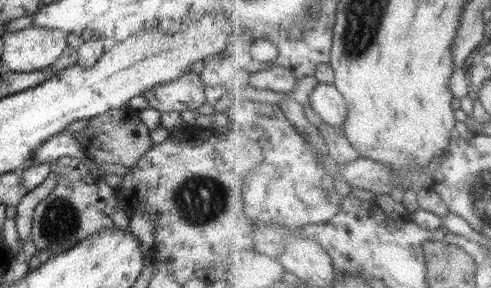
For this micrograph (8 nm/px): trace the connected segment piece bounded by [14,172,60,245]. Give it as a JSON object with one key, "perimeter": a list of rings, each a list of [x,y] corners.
{"perimeter":[[[50,172],[48,178],[42,184],[30,190],[20,201],[20,204],[18,204],[14,222],[16,228],[18,228],[20,244],[24,245],[24,242],[30,240],[35,208],[52,192],[52,189],[58,184],[59,179],[59,174]]]}

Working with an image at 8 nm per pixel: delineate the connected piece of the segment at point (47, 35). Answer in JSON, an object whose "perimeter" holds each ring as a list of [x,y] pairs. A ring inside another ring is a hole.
{"perimeter":[[[30,26],[6,32],[1,59],[8,71],[41,71],[52,66],[68,47],[69,33]]]}

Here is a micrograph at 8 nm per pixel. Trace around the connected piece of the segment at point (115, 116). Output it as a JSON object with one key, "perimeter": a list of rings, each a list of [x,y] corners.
{"perimeter":[[[126,104],[123,107],[91,117],[88,125],[80,132],[76,132],[84,154],[95,162],[121,164],[126,168],[132,168],[153,145],[150,139],[150,130],[141,121],[140,114],[141,110]]]}

